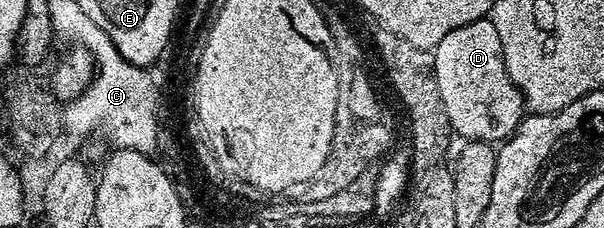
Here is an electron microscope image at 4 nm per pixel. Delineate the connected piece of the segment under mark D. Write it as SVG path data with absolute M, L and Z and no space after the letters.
M485 16L470 24L462 24L462 28L454 28L454 32L446 32L446 36L442 36L436 49L432 51L432 59L434 76L438 80L438 94L442 96L446 116L455 133L461 134L459 137L464 140L493 144L499 144L511 138L517 126L520 125L522 99L519 90L506 72L502 40L498 40L498 28L494 28L491 17Z

